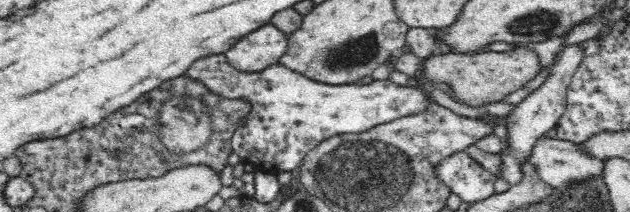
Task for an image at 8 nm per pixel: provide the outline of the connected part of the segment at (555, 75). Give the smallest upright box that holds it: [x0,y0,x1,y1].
[495,44,583,187]

